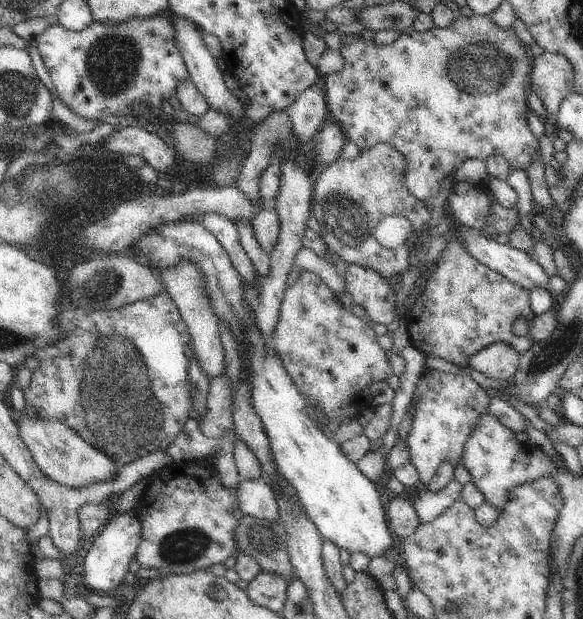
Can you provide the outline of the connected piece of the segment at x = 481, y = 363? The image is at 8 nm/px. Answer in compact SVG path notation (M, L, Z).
M498 342L479 351L470 360L470 367L490 379L510 379L518 369L520 353L507 343Z

